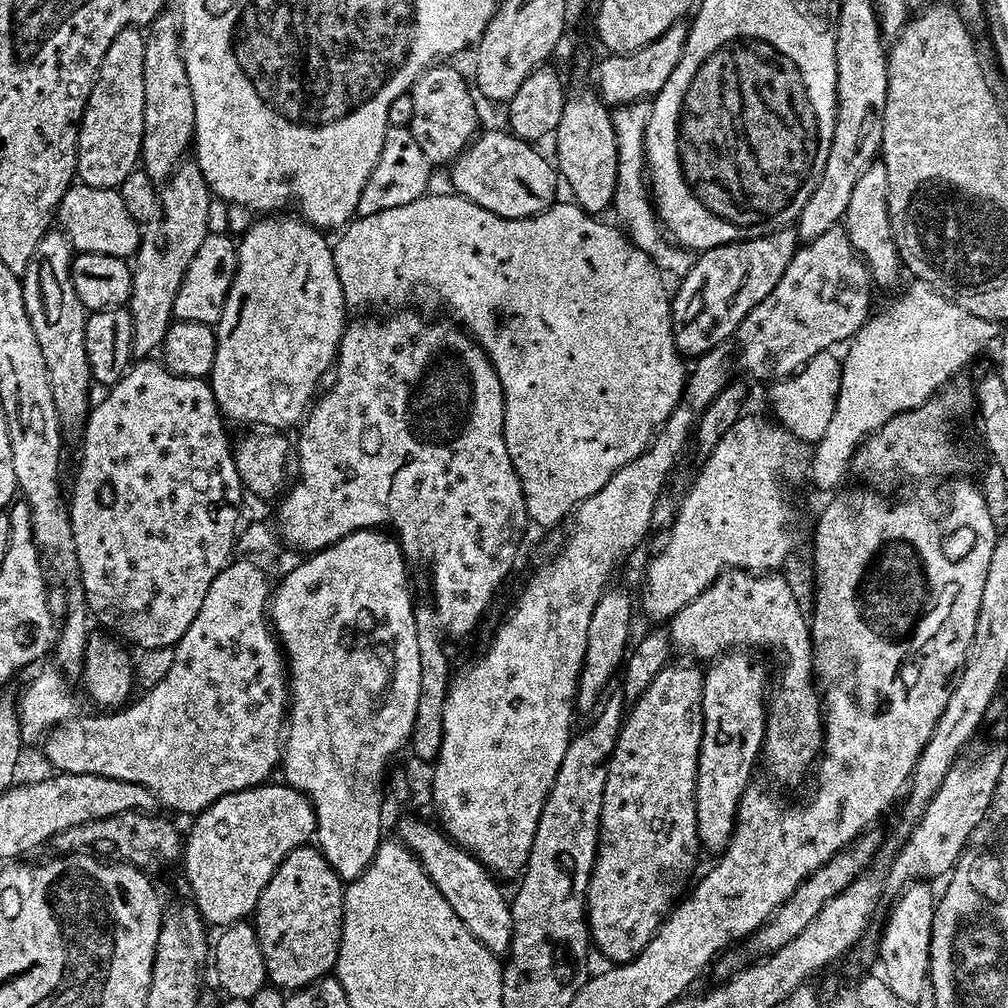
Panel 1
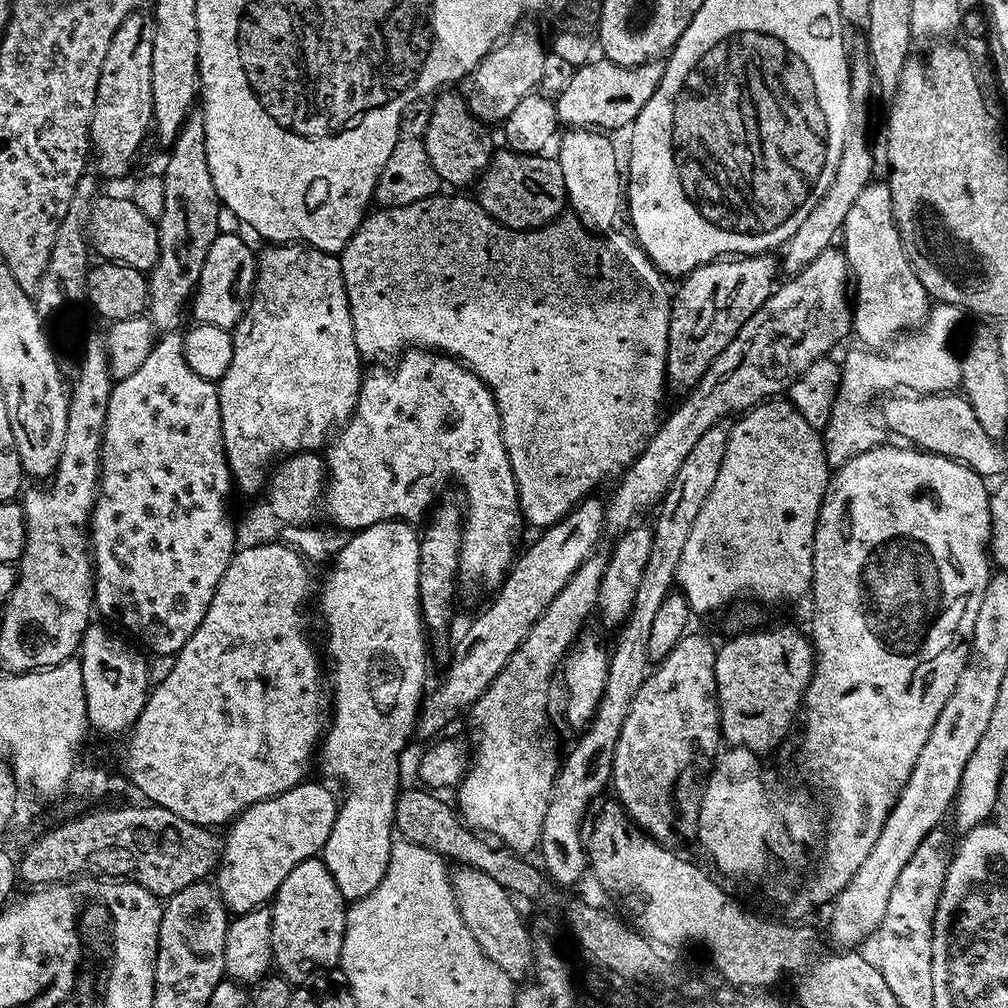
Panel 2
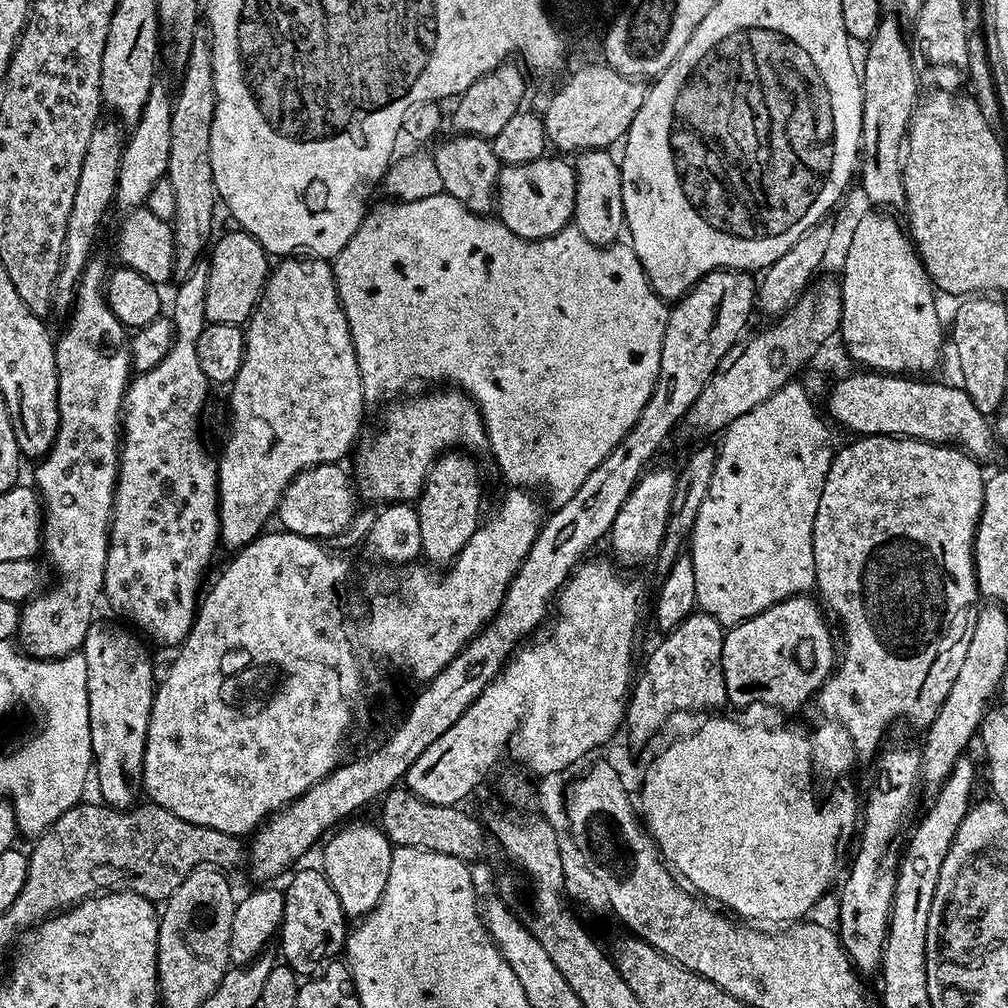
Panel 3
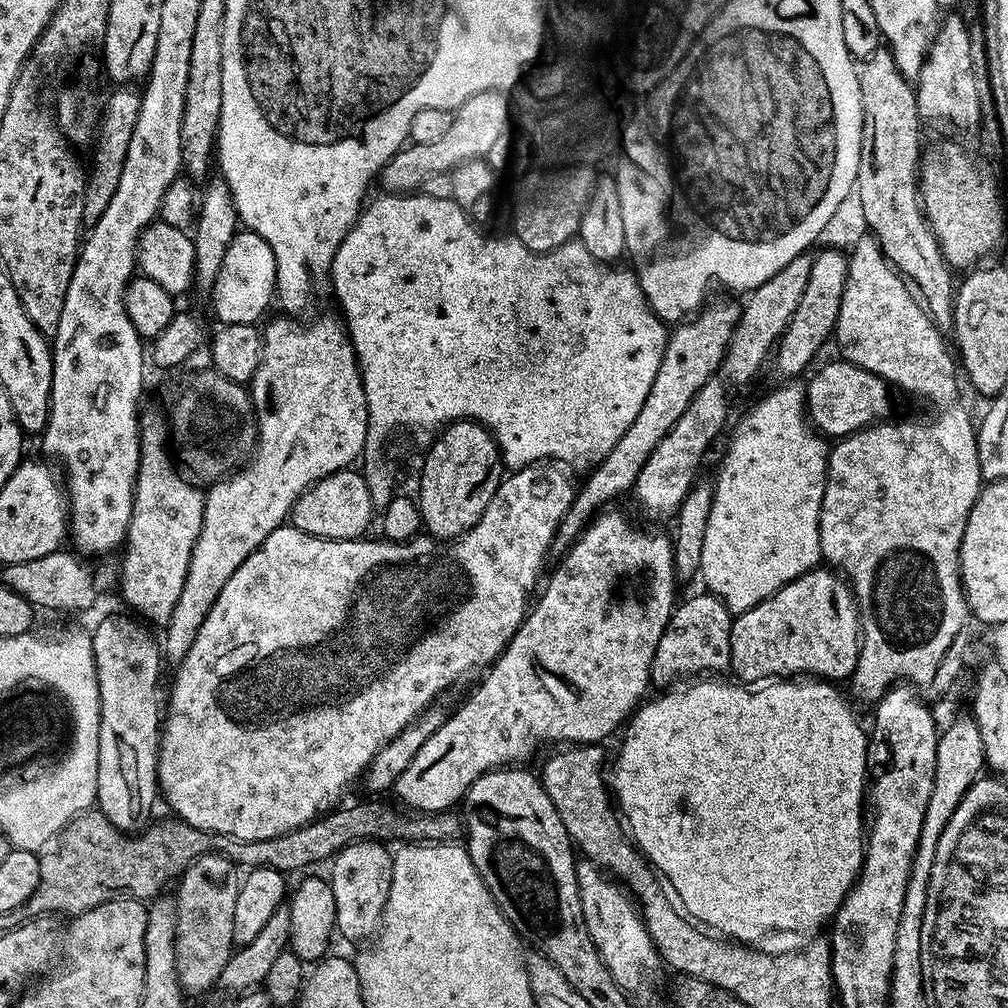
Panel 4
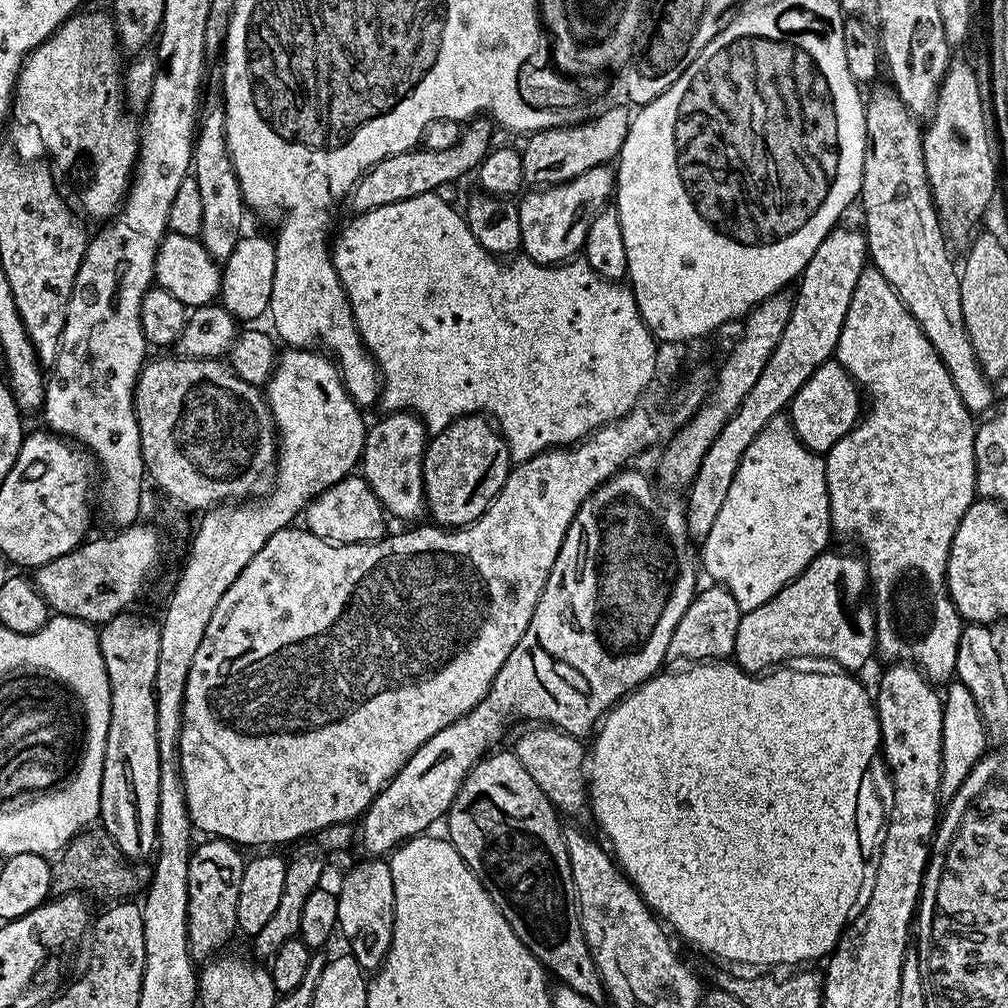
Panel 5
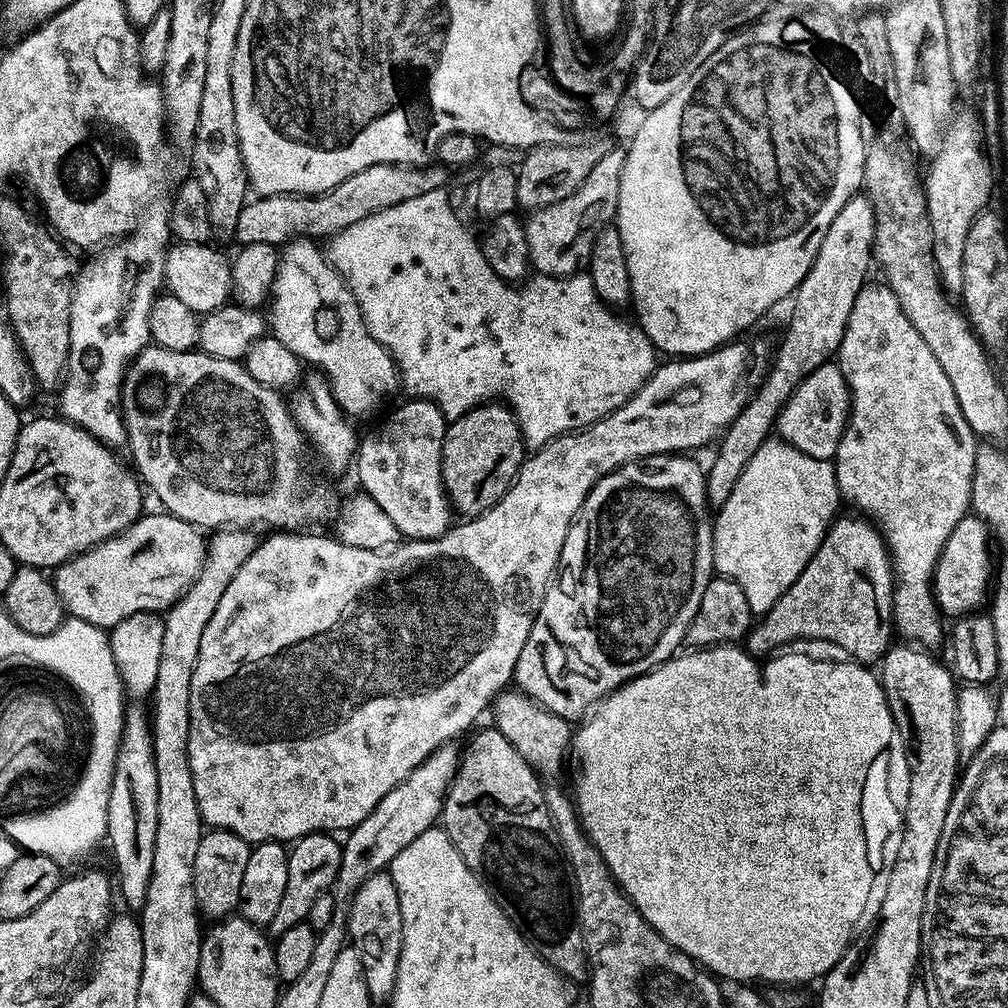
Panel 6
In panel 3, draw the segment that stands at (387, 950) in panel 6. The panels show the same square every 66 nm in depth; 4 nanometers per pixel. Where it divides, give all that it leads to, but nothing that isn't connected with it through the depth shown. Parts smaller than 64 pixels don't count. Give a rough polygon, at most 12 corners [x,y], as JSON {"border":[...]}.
{"border":[[375,823],[327,837],[322,871],[345,917],[386,890],[394,845]]}

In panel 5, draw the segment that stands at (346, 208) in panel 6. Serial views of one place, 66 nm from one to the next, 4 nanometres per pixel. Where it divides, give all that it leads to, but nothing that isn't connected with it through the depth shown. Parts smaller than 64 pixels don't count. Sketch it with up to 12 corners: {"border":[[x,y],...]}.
{"border":[[476,118],[450,150],[417,146],[360,175],[359,214],[435,192],[479,169],[493,143]]}

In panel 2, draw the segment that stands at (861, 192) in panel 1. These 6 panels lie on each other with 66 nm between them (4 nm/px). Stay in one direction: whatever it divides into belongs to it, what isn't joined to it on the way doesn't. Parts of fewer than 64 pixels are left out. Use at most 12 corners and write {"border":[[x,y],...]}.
{"border":[[887,183],[846,214],[852,332],[880,350],[923,325],[930,297]]}

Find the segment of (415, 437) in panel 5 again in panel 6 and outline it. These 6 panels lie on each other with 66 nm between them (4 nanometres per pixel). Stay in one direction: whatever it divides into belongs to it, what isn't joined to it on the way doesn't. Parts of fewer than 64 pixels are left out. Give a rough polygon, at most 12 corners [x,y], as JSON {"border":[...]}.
{"border":[[408,398],[354,457],[362,492],[409,540],[453,527],[446,421]]}

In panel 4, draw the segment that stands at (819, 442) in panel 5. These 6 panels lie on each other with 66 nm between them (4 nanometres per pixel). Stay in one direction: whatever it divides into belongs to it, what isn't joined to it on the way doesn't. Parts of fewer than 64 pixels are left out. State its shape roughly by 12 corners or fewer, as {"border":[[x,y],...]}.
{"border":[[843,358],[806,391],[825,438],[877,423],[892,408],[888,381]]}

